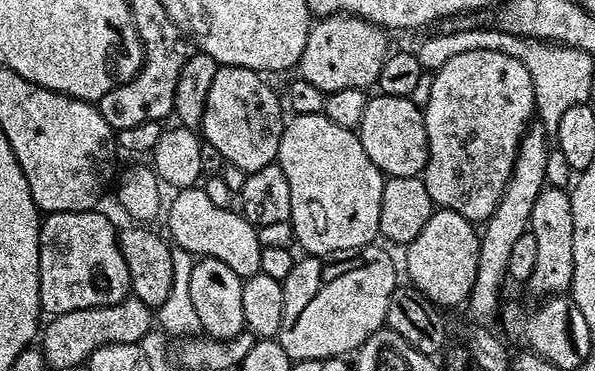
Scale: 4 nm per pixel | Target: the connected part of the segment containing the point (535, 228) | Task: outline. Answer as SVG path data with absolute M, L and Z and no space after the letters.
M545 187L541 195L537 195L529 231L537 243L537 260L526 288L531 288L539 299L566 294L573 279L573 203L567 189Z

